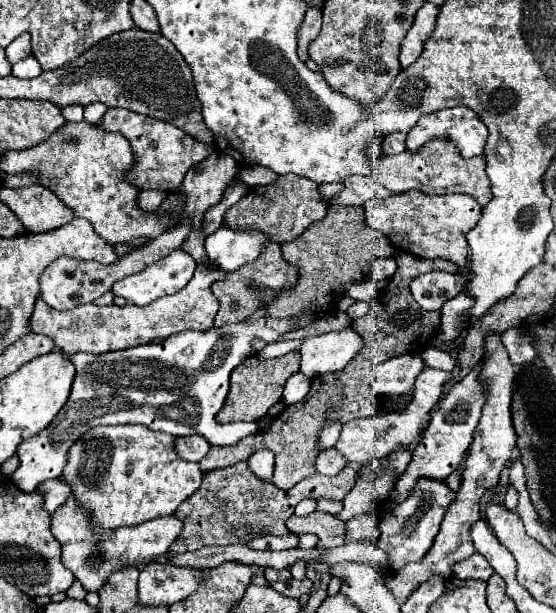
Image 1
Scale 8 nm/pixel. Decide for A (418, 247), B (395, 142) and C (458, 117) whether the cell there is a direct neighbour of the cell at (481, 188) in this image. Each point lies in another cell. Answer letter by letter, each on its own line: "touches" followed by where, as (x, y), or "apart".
A: touches (442, 194)
B: touches (394, 154)
C: touches (447, 139)

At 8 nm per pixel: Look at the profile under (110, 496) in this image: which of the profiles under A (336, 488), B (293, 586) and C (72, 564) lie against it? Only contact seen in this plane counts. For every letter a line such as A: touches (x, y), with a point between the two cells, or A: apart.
A: touches (191, 494)
B: apart
C: touches (113, 528)

